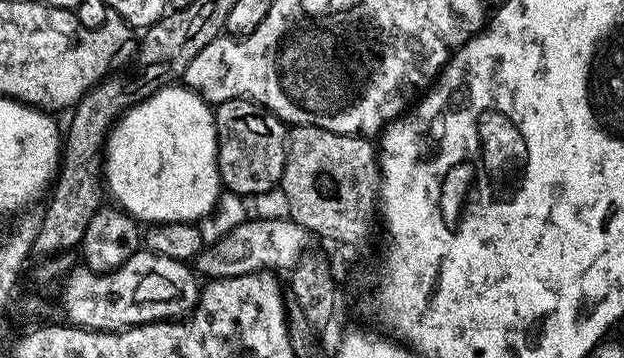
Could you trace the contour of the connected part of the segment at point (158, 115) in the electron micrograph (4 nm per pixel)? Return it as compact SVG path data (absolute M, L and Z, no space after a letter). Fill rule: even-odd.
M184 84L165 86L120 115L103 147L103 182L121 210L141 224L199 223L212 213L223 193L217 163L215 110Z

